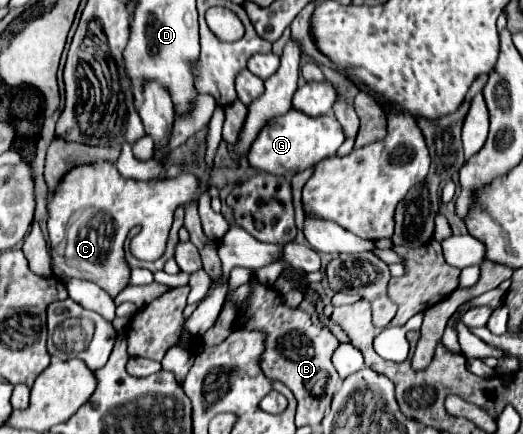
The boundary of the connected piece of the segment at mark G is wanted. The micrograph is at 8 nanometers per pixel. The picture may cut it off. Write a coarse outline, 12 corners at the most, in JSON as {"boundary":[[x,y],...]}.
{"boundary":[[332,114],[272,118],[248,162],[292,178],[334,156],[344,132]]}

